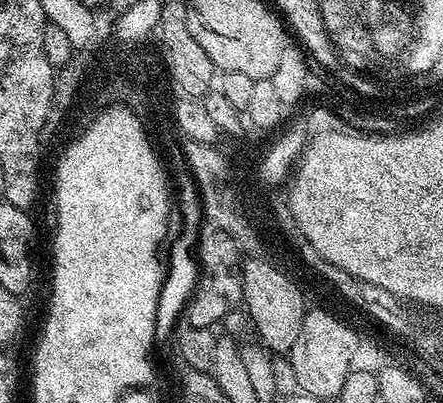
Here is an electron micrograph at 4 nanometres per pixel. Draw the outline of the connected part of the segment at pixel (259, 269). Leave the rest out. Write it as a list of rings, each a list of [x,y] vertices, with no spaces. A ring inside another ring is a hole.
[[[249,256],[240,263],[241,298],[249,309],[249,318],[257,329],[260,345],[274,356],[288,355],[290,343],[296,337],[298,326],[305,317],[307,303],[296,286],[294,279],[283,272],[277,273],[269,266],[263,256]]]

